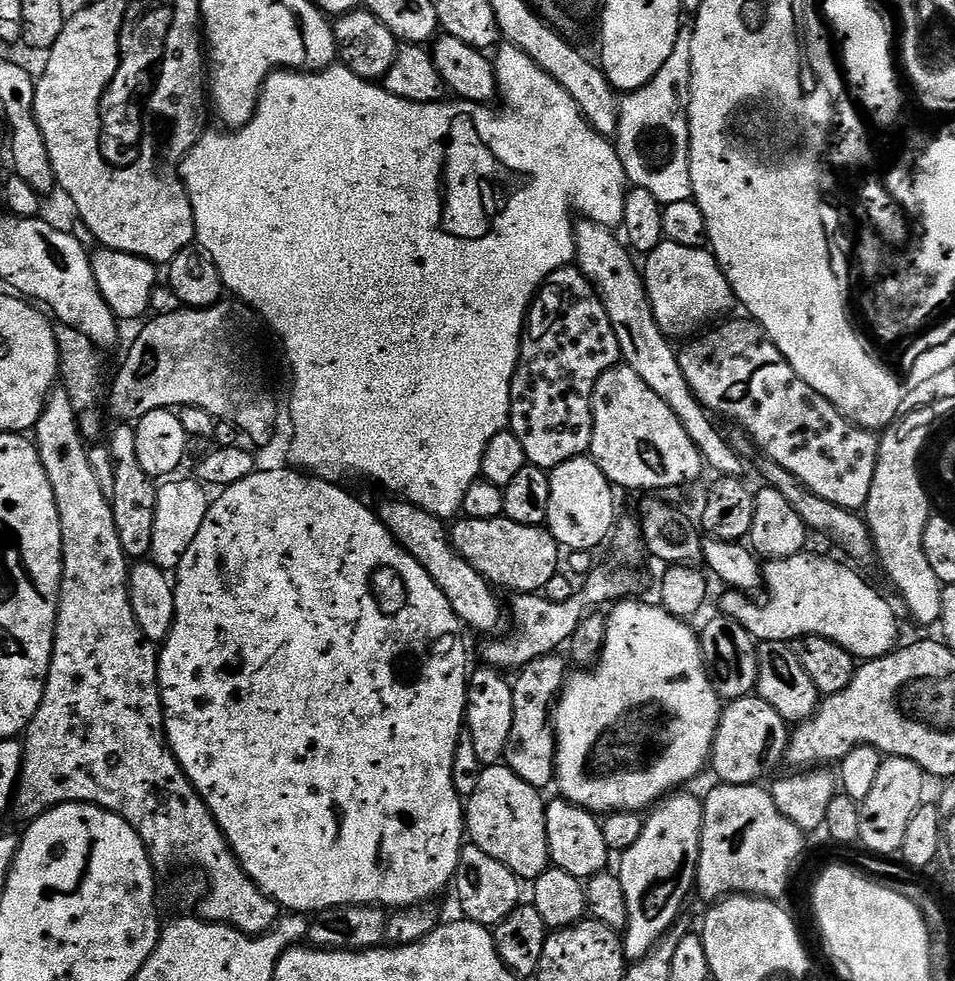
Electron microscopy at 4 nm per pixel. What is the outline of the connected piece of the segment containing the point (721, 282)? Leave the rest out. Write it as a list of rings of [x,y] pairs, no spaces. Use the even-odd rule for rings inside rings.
[[[665,239],[654,251],[647,253],[645,260],[648,261],[642,264],[642,275],[654,310],[654,318],[664,335],[669,338],[688,338],[699,333],[707,320],[715,321],[723,317],[723,312],[734,304],[730,282],[725,278],[720,263],[711,251],[678,246],[678,242]]]

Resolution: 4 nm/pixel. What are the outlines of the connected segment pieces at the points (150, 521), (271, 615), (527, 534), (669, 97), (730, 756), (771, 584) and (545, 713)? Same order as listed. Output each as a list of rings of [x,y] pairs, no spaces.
[[[124,422],[116,425],[118,426],[112,432],[112,441],[108,444],[112,451],[112,460],[116,463],[116,469],[112,472],[112,488],[110,484],[114,526],[118,526],[118,542],[122,542],[122,550],[133,561],[140,562],[151,553],[154,542],[157,485],[138,462],[138,445],[134,442],[135,427]]]
[[[285,466],[285,468],[268,468],[268,469],[266,469],[266,470],[265,470],[265,472],[263,472],[263,470],[257,470],[257,471],[254,471],[254,472],[251,472],[251,473],[250,473],[250,474],[249,474],[249,475],[248,475],[248,476],[247,476],[247,477],[246,477],[246,478],[242,478],[242,482],[234,482],[234,483],[233,483],[233,484],[231,484],[231,486],[230,486],[230,487],[228,487],[228,488],[225,488],[225,489],[223,489],[223,491],[221,491],[221,492],[220,492],[220,493],[219,493],[219,495],[220,495],[220,497],[218,497],[218,498],[217,498],[217,500],[216,500],[216,497],[215,497],[215,499],[213,499],[213,500],[212,500],[212,501],[211,501],[211,503],[209,503],[209,505],[208,505],[208,513],[207,513],[207,514],[206,514],[206,518],[205,518],[205,519],[204,519],[204,521],[203,521],[203,522],[202,522],[202,530],[198,530],[198,534],[197,534],[197,535],[196,535],[196,537],[195,537],[195,538],[194,538],[194,542],[190,542],[190,550],[186,550],[186,554],[185,554],[185,555],[184,555],[184,557],[183,557],[183,558],[182,558],[182,562],[181,562],[181,563],[180,563],[180,565],[178,565],[178,566],[177,566],[177,567],[176,567],[176,568],[175,568],[175,570],[174,570],[174,591],[175,591],[175,594],[176,594],[176,617],[175,617],[175,618],[174,618],[174,622],[173,622],[173,623],[172,623],[172,629],[171,629],[171,630],[170,630],[170,634],[169,634],[169,635],[168,635],[168,637],[167,637],[167,638],[165,638],[165,640],[164,640],[164,641],[162,641],[162,647],[161,647],[161,648],[160,648],[160,649],[159,649],[159,652],[158,652],[158,659],[157,659],[157,661],[156,661],[156,673],[157,673],[157,674],[158,674],[158,682],[159,682],[159,683],[160,683],[160,701],[161,701],[161,702],[162,702],[162,706],[163,706],[163,707],[164,707],[164,733],[166,733],[166,735],[167,735],[167,736],[168,736],[168,746],[169,746],[169,748],[171,748],[171,749],[172,749],[172,753],[173,753],[173,754],[174,754],[174,755],[175,755],[175,756],[176,756],[176,761],[178,761],[178,762],[179,762],[179,763],[180,763],[180,769],[181,769],[181,770],[182,770],[182,771],[183,771],[183,772],[185,772],[185,773],[186,773],[186,774],[187,774],[187,776],[188,776],[188,780],[189,780],[189,781],[190,781],[190,782],[191,782],[191,783],[192,783],[192,785],[193,785],[193,786],[195,786],[195,787],[196,787],[196,793],[197,793],[197,794],[198,794],[198,795],[199,795],[199,796],[200,796],[200,797],[202,797],[202,798],[203,798],[203,799],[204,799],[204,801],[205,801],[205,802],[206,802],[206,806],[207,806],[207,807],[208,807],[208,809],[209,809],[209,810],[210,810],[210,814],[211,814],[211,815],[212,815],[212,816],[213,816],[213,818],[215,818],[215,820],[216,820],[216,821],[217,821],[217,822],[218,822],[218,826],[219,826],[219,827],[220,827],[220,829],[221,829],[221,830],[222,830],[222,831],[223,831],[223,832],[224,832],[224,836],[225,836],[225,838],[227,838],[227,839],[228,839],[228,844],[229,844],[229,845],[230,845],[230,846],[231,846],[231,848],[232,848],[232,852],[233,852],[233,853],[234,853],[234,855],[235,855],[235,856],[236,856],[236,857],[237,857],[237,858],[238,858],[238,862],[239,862],[239,863],[240,863],[240,865],[241,865],[241,866],[242,866],[242,867],[243,867],[243,868],[244,868],[244,873],[246,873],[246,874],[247,874],[247,876],[248,876],[248,877],[250,877],[250,879],[251,879],[251,880],[253,880],[253,881],[254,881],[254,883],[256,883],[256,885],[258,885],[258,886],[259,886],[259,887],[260,887],[260,888],[261,888],[261,889],[262,889],[262,890],[263,890],[263,891],[264,891],[264,893],[265,893],[265,894],[267,894],[267,895],[268,895],[268,896],[269,896],[269,897],[270,897],[270,899],[271,899],[271,900],[273,900],[273,902],[275,902],[275,903],[276,903],[276,904],[279,904],[279,905],[280,905],[280,907],[281,907],[281,909],[284,909],[284,910],[287,910],[287,911],[288,911],[288,912],[289,912],[289,913],[292,913],[292,914],[315,914],[315,913],[317,913],[317,912],[325,912],[325,910],[327,910],[327,909],[328,909],[328,908],[337,908],[337,907],[338,907],[338,906],[346,906],[346,905],[347,905],[347,904],[371,904],[371,905],[373,905],[373,906],[379,906],[379,907],[381,907],[381,908],[383,908],[383,909],[385,909],[385,910],[403,910],[403,909],[405,909],[405,908],[411,908],[411,907],[413,907],[413,906],[415,906],[415,905],[417,905],[417,904],[422,904],[422,903],[425,903],[425,902],[428,902],[428,901],[431,901],[431,900],[432,900],[432,899],[433,899],[433,898],[436,898],[436,897],[432,897],[432,896],[436,896],[436,895],[438,895],[438,894],[439,894],[439,892],[440,892],[440,891],[442,891],[442,890],[443,890],[443,888],[444,888],[444,887],[446,887],[446,886],[447,886],[447,884],[448,884],[448,887],[449,887],[449,885],[451,885],[451,884],[452,884],[452,883],[453,883],[453,880],[454,880],[454,877],[455,877],[455,875],[456,875],[456,867],[457,867],[457,866],[458,866],[458,858],[459,858],[459,857],[460,857],[460,849],[461,849],[461,848],[463,848],[463,847],[464,847],[464,845],[465,845],[465,843],[466,843],[466,825],[465,825],[465,822],[464,822],[464,809],[465,809],[465,807],[466,807],[466,804],[465,804],[465,801],[464,801],[464,800],[463,800],[463,799],[462,799],[462,797],[461,797],[461,796],[460,796],[460,794],[459,794],[459,792],[458,792],[458,790],[456,790],[456,789],[455,789],[455,788],[454,788],[454,756],[455,756],[455,748],[456,748],[456,747],[457,747],[457,746],[458,746],[458,742],[459,742],[459,736],[460,736],[460,734],[461,734],[461,732],[463,732],[463,731],[465,731],[465,728],[466,728],[466,713],[467,713],[467,710],[468,710],[468,677],[469,677],[469,675],[470,675],[470,667],[469,667],[469,668],[468,668],[468,648],[467,648],[467,646],[466,646],[466,645],[464,645],[464,632],[465,632],[465,629],[464,629],[464,628],[463,628],[463,627],[462,627],[462,625],[461,625],[461,622],[460,622],[460,619],[458,619],[458,617],[456,617],[456,615],[455,615],[455,614],[454,614],[454,610],[453,610],[453,609],[452,609],[452,607],[451,607],[451,606],[450,606],[450,602],[446,602],[446,594],[442,594],[442,590],[438,590],[438,586],[434,586],[434,582],[433,582],[433,581],[432,581],[432,579],[431,579],[431,578],[430,578],[430,574],[426,574],[426,570],[422,570],[422,566],[421,566],[421,565],[420,565],[420,564],[419,564],[419,562],[418,562],[418,561],[416,561],[416,559],[415,559],[415,558],[413,558],[413,556],[412,556],[412,555],[410,555],[410,554],[409,554],[409,553],[408,553],[408,551],[406,551],[406,549],[405,549],[405,548],[403,548],[403,547],[402,547],[402,545],[400,545],[400,544],[399,544],[399,542],[397,542],[397,541],[396,541],[396,540],[395,540],[395,538],[393,538],[393,537],[392,537],[392,535],[391,535],[391,534],[390,534],[390,530],[389,530],[389,529],[388,529],[388,528],[387,528],[387,527],[386,527],[386,526],[385,526],[385,524],[383,524],[383,522],[381,522],[381,520],[380,520],[380,517],[379,517],[379,515],[377,515],[377,513],[376,513],[376,512],[375,512],[375,511],[373,511],[373,509],[372,509],[372,512],[371,512],[371,510],[370,510],[370,509],[368,509],[368,508],[367,508],[367,506],[366,506],[366,505],[364,505],[364,504],[363,504],[363,502],[362,502],[362,501],[360,501],[360,500],[355,500],[355,498],[354,498],[354,497],[352,497],[352,496],[351,496],[351,494],[350,494],[350,493],[348,493],[348,492],[343,492],[343,490],[342,490],[342,489],[340,489],[340,488],[343,488],[343,487],[341,487],[341,485],[340,485],[340,484],[339,484],[339,483],[336,483],[336,482],[333,482],[333,481],[330,481],[330,480],[322,480],[322,479],[319,479],[319,478],[317,478],[317,477],[315,477],[315,476],[313,476],[313,475],[311,475],[311,474],[305,474],[305,473],[304,473],[304,472],[303,472],[303,471],[300,471],[300,470],[293,470],[293,469],[292,469],[292,468],[291,468],[291,467],[288,467],[288,466]]]
[[[460,518],[451,525],[450,535],[456,553],[463,560],[470,562],[470,566],[474,566],[489,584],[500,590],[509,588],[512,594],[539,593],[546,582],[558,574],[559,568],[556,567],[562,564],[562,549],[544,526],[519,524],[507,518]]]
[[[681,23],[674,54],[666,58],[662,70],[638,90],[619,97],[617,128],[614,135],[616,153],[633,188],[650,190],[660,205],[692,199],[690,182],[690,126],[688,107],[692,91],[692,24]]]
[[[758,695],[743,696],[737,700],[729,700],[723,705],[720,713],[720,721],[714,734],[712,743],[712,754],[710,757],[710,768],[716,771],[716,780],[722,784],[755,784],[763,781],[763,776],[775,766],[781,763],[788,749],[788,737],[790,735],[790,724]]]
[[[812,550],[799,552],[790,558],[769,560],[762,568],[762,584],[766,592],[768,588],[769,600],[765,604],[755,604],[752,601],[755,599],[745,593],[728,590],[723,593],[723,615],[741,624],[757,642],[791,642],[799,636],[821,636],[830,638],[830,642],[838,642],[838,646],[845,648],[857,661],[877,660],[897,647],[896,635],[900,628],[896,625],[896,612],[855,572],[855,567],[844,564],[828,556],[815,556]]]
[[[560,654],[543,656],[519,669],[511,681],[514,694],[514,723],[510,726],[510,739],[506,742],[503,763],[508,765],[522,782],[544,790],[553,783],[556,775],[556,729],[554,705],[564,688],[565,657]]]

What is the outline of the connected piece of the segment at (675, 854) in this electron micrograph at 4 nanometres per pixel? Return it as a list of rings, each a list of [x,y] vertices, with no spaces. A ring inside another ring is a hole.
[[[677,790],[664,797],[644,816],[642,836],[630,850],[619,853],[620,868],[618,875],[622,882],[622,891],[626,894],[626,914],[628,925],[622,929],[625,961],[635,962],[646,958],[656,943],[677,923],[680,910],[688,892],[693,891],[696,882],[696,863],[700,853],[700,835],[702,834],[702,818],[704,805],[701,797],[695,796],[692,790]]]

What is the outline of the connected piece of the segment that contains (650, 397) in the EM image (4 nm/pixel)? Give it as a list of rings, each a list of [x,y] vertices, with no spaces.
[[[621,362],[615,368],[606,370],[602,374],[602,378],[598,378],[598,382],[594,386],[594,394],[592,395],[592,447],[590,449],[591,459],[596,461],[596,465],[602,470],[602,474],[606,474],[606,478],[617,489],[620,488],[680,488],[683,484],[692,484],[700,476],[700,471],[705,471],[706,465],[704,459],[700,457],[700,451],[694,446],[694,442],[690,442],[690,434],[686,434],[686,430],[682,430],[682,422],[678,422],[678,418],[674,418],[674,410],[670,410],[670,406],[666,406],[666,402],[662,402],[662,398],[658,398],[658,394],[654,394],[654,390],[650,390],[650,386],[646,386],[646,382],[642,382],[642,378],[638,378],[638,374],[634,374],[634,370],[630,370],[628,365]]]

